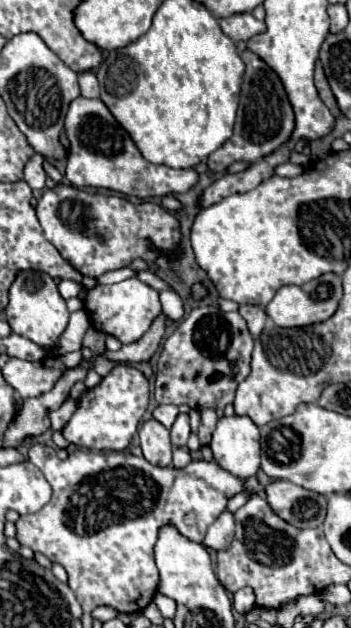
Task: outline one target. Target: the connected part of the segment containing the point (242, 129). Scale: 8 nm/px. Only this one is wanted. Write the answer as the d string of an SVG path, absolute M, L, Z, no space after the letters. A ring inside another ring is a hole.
M245 49L241 53L241 59L243 59L247 71L245 71L243 87L241 87L241 103L237 109L235 131L225 141L223 147L219 147L215 153L209 155L207 167L213 173L225 171L235 161L245 161L245 163L259 161L261 157L275 151L281 143L285 143L293 131L293 121L295 121L293 109L289 105L287 93L277 77L277 73L249 49Z

